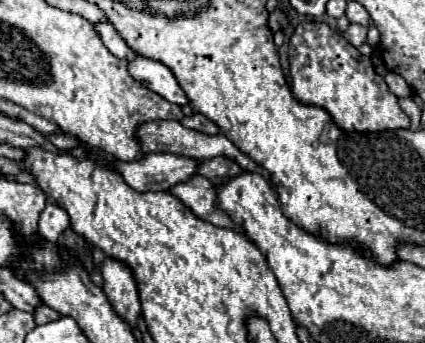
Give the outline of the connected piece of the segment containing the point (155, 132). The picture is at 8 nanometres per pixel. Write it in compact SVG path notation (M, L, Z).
M156 120L152 124L142 124L136 132L136 136L140 136L140 142L142 142L142 148L144 152L170 152L170 154L178 154L178 156L188 156L188 158L194 158L194 160L212 160L216 156L224 156L224 158L230 158L234 160L242 170L246 172L256 172L260 174L262 178L266 178L270 182L270 174L260 166L256 164L254 160L250 160L246 154L242 154L224 134L218 134L218 136L208 136L208 134L202 134L202 132L196 132L196 130L190 130L186 126L182 126L180 122L176 120Z

